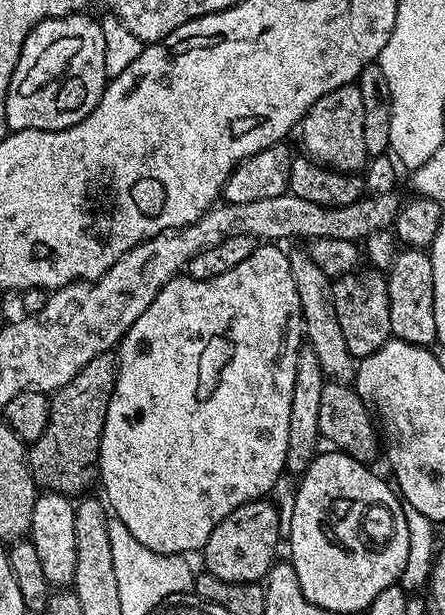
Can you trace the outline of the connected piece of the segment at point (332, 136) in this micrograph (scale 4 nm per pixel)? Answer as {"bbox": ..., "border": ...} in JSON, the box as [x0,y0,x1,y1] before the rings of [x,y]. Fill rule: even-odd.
{"bbox":[301,83,369,166],"border":[[[358,83],[346,84],[313,102],[301,121],[303,144],[307,147],[306,155],[314,158],[324,166],[341,166],[337,164],[366,165],[367,132],[369,122],[363,109],[363,95]]]}

